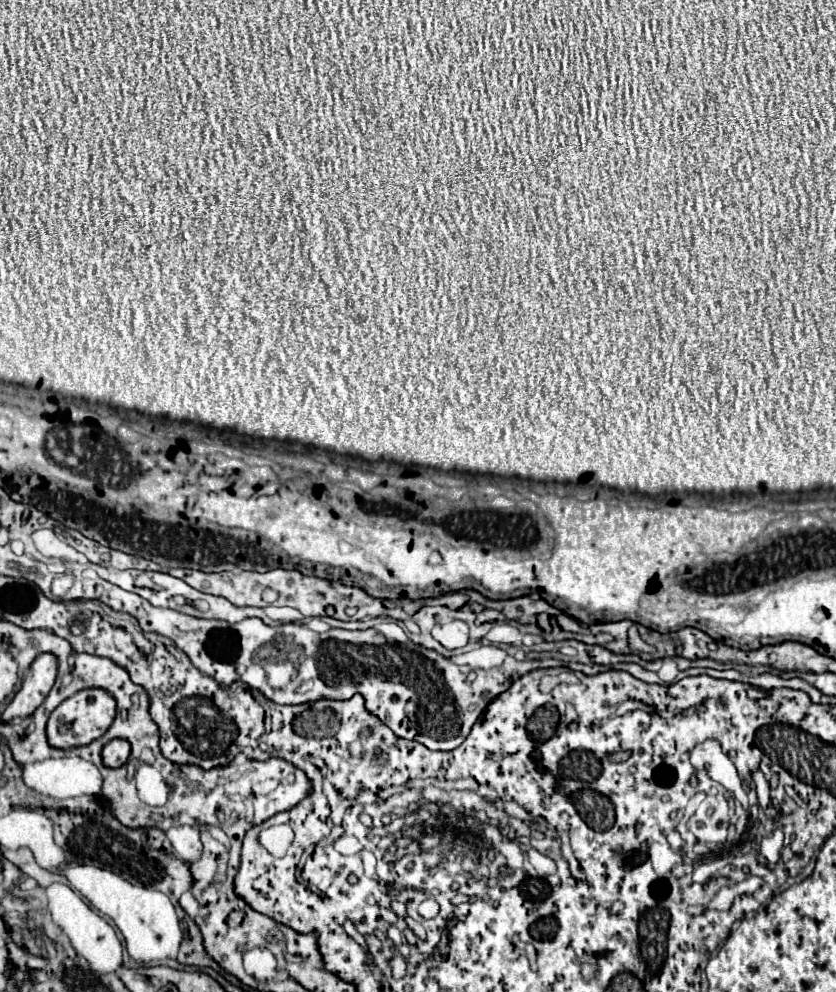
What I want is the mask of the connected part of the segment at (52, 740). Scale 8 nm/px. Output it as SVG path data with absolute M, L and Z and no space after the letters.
M98 688L80 690L74 696L70 696L68 700L64 700L50 714L50 720L48 720L48 726L46 726L48 744L52 748L60 748L60 750L86 746L86 744L98 740L110 728L114 714L116 714L116 702L114 702L114 698L110 698L110 694L106 694L104 690L98 690Z

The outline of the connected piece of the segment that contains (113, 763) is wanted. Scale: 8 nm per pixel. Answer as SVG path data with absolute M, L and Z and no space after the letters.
M110 740L102 750L102 762L106 768L120 768L130 756L130 744L126 740Z

